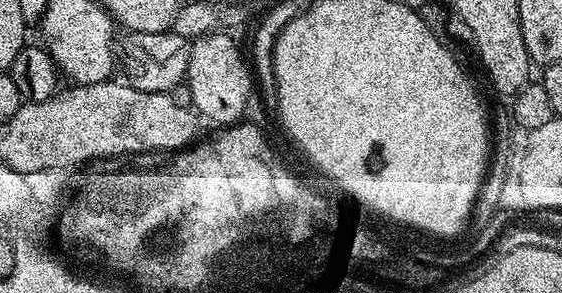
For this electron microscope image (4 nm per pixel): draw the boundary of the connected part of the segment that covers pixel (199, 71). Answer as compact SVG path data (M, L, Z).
M223 31L197 38L190 46L188 71L184 82L191 89L193 108L203 118L206 116L208 120L215 121L215 126L218 127L235 124L250 101L250 89L252 93L251 66L243 50L241 53L237 43L230 37L233 36Z

